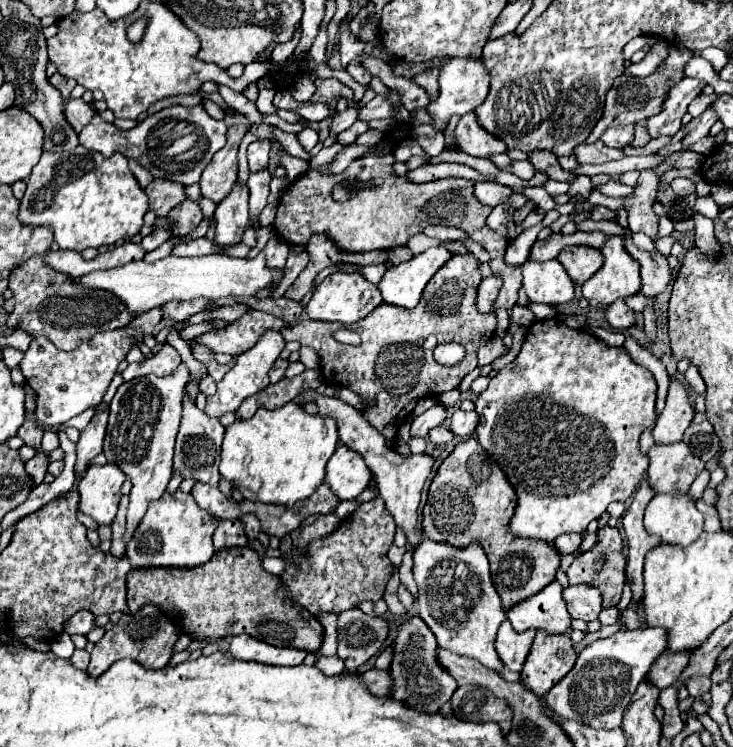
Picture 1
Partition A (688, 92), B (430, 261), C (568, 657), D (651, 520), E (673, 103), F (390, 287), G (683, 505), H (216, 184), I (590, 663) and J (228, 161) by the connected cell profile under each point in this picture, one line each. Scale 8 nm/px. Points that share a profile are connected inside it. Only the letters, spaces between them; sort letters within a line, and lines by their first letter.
A E
B F
C
D G
H J
I

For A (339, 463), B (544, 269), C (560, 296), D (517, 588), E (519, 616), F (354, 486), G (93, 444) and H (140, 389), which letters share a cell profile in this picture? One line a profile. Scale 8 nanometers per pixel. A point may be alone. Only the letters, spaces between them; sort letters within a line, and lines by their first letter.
A F
B C
D
E
G
H

